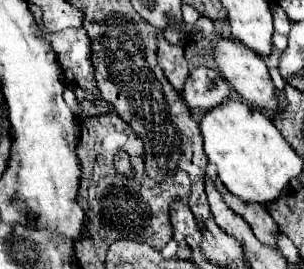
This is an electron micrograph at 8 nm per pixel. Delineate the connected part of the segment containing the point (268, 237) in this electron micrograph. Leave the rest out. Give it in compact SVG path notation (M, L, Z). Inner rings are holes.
M213 174L213 176L211 176L211 180L215 182L217 190L221 192L223 202L225 202L233 212L237 212L239 216L243 216L243 218L245 218L245 222L251 226L253 234L255 234L263 244L273 246L273 248L275 248L275 236L279 234L279 228L277 228L277 224L273 222L273 218L269 216L267 208L265 208L263 204L241 202L239 198L233 198L233 194L229 194L229 192L225 190L225 186L221 186L221 182L219 182L217 174Z

